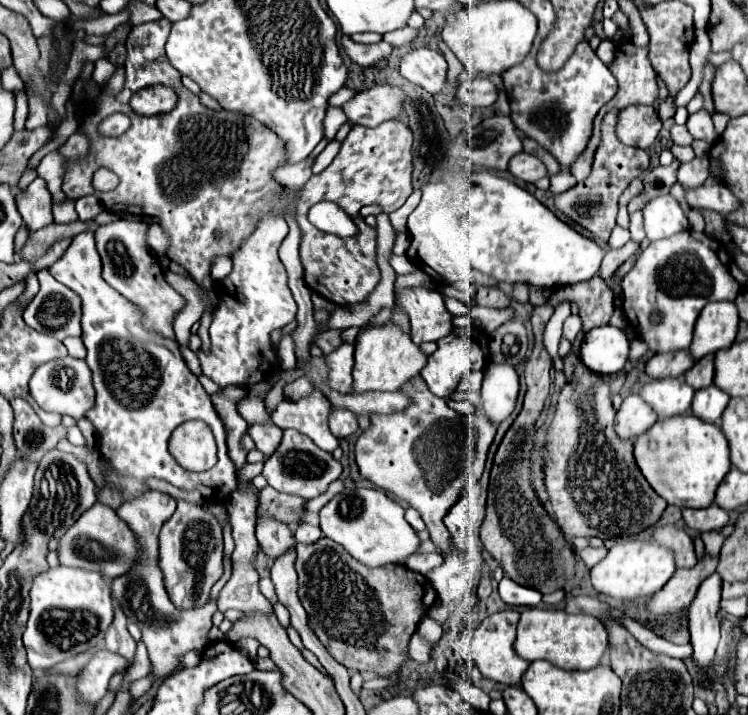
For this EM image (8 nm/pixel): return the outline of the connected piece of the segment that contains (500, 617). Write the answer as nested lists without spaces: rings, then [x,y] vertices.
[[[502,610],[498,614],[486,616],[480,622],[480,626],[476,628],[474,638],[472,638],[472,660],[480,668],[482,676],[484,678],[490,678],[494,682],[506,684],[506,686],[520,684],[520,678],[522,678],[522,674],[526,672],[526,668],[530,664],[528,660],[520,658],[514,652],[514,648],[512,648],[512,644],[516,640],[516,624],[518,624],[518,618],[520,618],[520,612],[518,610]]]

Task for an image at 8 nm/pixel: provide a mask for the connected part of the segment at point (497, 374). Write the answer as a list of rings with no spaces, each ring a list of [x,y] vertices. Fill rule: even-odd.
[[[490,362],[484,368],[486,376],[482,384],[482,412],[496,426],[512,414],[518,398],[518,374],[511,367]]]

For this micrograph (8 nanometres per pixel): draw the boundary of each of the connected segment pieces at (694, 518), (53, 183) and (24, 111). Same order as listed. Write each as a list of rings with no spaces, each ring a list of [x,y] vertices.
[[[712,504],[710,508],[702,508],[702,510],[684,508],[682,516],[684,516],[686,526],[692,530],[698,530],[698,532],[720,530],[728,524],[728,512],[716,504]]]
[[[56,150],[46,154],[42,158],[42,162],[38,164],[36,168],[38,176],[46,182],[46,188],[48,192],[52,194],[52,200],[58,204],[58,202],[64,202],[66,196],[62,192],[62,172],[64,172],[64,156],[60,156]]]
[[[20,92],[16,96],[16,114],[14,114],[14,130],[24,130],[24,122],[28,116],[28,104],[26,104],[26,94]]]

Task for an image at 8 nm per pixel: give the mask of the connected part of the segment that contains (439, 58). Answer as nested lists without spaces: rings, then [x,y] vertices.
[[[414,48],[400,58],[400,74],[430,94],[438,94],[446,82],[448,64],[438,50]]]

